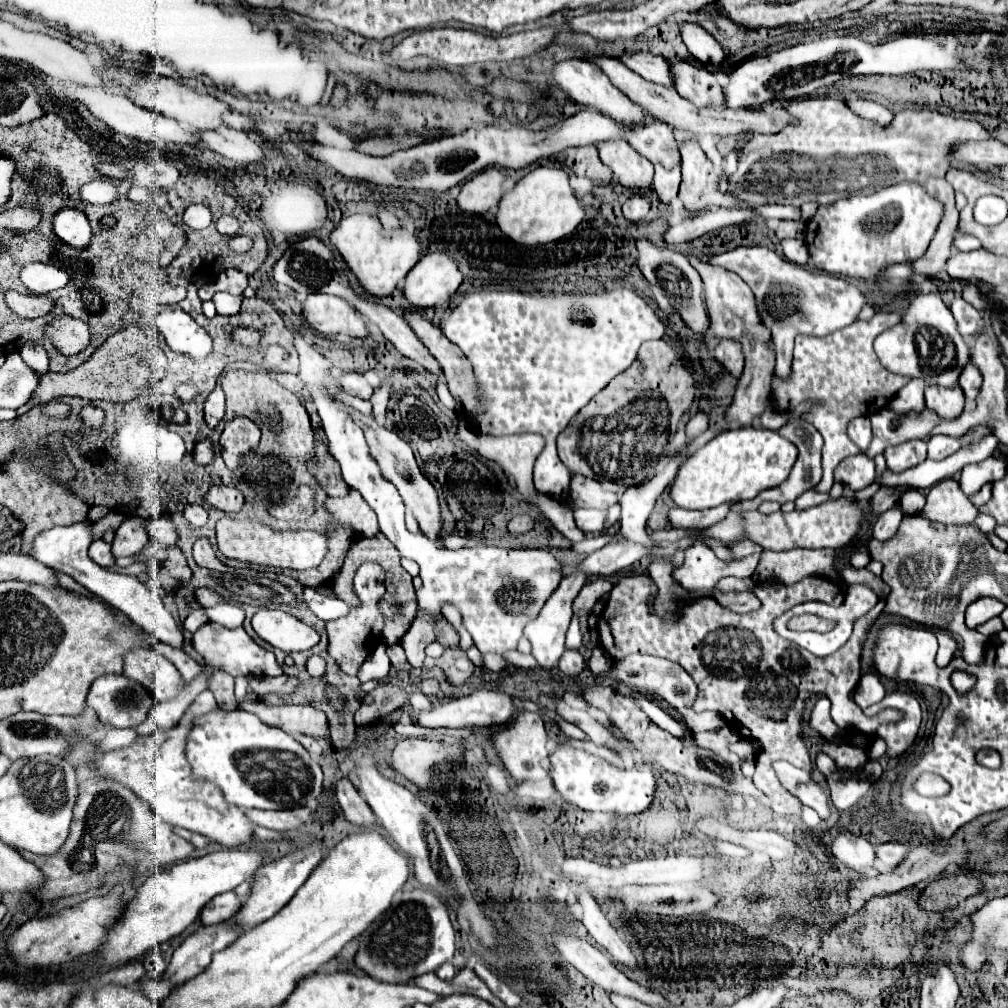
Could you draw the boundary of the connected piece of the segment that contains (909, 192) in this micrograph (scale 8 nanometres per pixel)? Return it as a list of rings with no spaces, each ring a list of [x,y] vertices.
[[[905,182],[871,196],[857,194],[821,206],[805,226],[805,244],[815,268],[875,284],[887,266],[915,262],[927,252],[941,216],[941,202],[933,200],[921,184]]]

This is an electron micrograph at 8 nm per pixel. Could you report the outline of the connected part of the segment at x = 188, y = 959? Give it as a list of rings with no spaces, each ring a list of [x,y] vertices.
[[[225,922],[215,924],[215,926],[203,926],[203,928],[199,928],[195,934],[191,934],[189,938],[185,938],[183,944],[175,950],[175,954],[173,954],[173,958],[171,958],[171,962],[169,962],[163,978],[161,980],[151,980],[149,978],[145,984],[139,986],[141,992],[145,992],[145,996],[149,996],[149,1000],[153,1000],[153,1002],[161,1002],[165,996],[169,996],[169,992],[173,990],[175,984],[183,984],[185,980],[189,980],[189,978],[197,976],[199,972],[203,972],[211,964],[211,956],[215,952],[227,948],[229,944],[233,944],[241,932],[243,932],[241,928],[229,926]]]

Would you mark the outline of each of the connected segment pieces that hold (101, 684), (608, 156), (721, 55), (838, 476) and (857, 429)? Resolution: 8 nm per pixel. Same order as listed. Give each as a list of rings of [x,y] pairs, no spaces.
[[[103,674],[99,676],[87,694],[87,706],[91,706],[103,724],[111,724],[115,728],[135,728],[139,726],[149,710],[155,704],[155,696],[149,694],[149,688],[139,682],[129,680],[125,674]]]
[[[623,140],[601,142],[599,158],[611,168],[615,182],[631,192],[647,192],[653,182],[653,164],[645,160],[639,152],[633,152]]]
[[[681,24],[681,38],[689,48],[689,54],[705,66],[719,66],[727,58],[721,44],[695,24]]]
[[[865,454],[849,456],[841,460],[841,464],[835,468],[835,482],[845,484],[849,490],[861,490],[869,486],[875,478],[875,464]]]
[[[857,418],[853,420],[853,424],[849,424],[849,436],[855,444],[859,444],[861,450],[865,450],[865,446],[869,446],[871,440],[871,422],[869,418]]]

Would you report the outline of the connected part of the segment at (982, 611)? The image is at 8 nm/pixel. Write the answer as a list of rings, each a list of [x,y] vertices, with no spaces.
[[[979,598],[975,602],[971,602],[965,610],[965,624],[969,628],[975,628],[983,622],[987,622],[989,618],[993,616],[999,616],[1003,612],[1005,604],[1001,604],[999,600],[993,600],[993,598]]]

